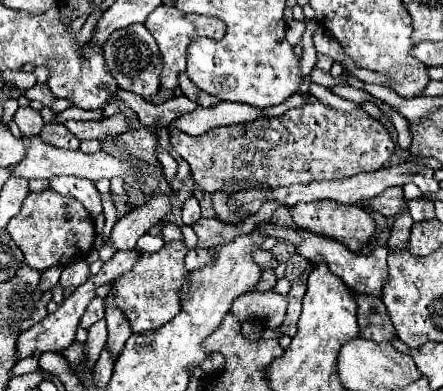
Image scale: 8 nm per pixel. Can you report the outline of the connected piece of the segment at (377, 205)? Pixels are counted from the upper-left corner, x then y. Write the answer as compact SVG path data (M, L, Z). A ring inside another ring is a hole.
M389 187L385 189L381 195L377 197L371 197L371 199L365 199L363 201L371 211L377 211L385 217L395 217L397 211L401 209L401 205L405 203L403 199L403 189L401 187Z

